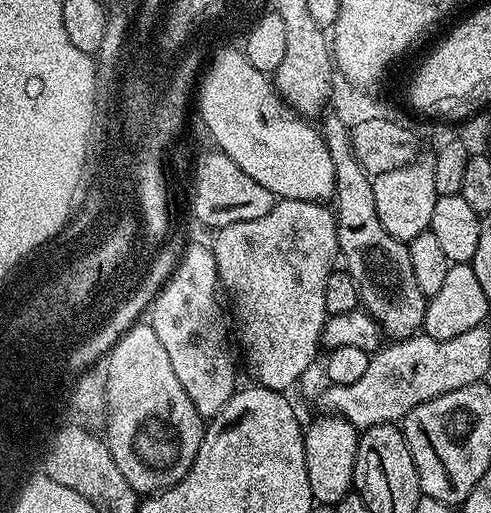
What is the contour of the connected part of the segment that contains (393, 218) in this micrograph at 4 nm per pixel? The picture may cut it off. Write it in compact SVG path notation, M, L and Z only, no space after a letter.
M421 155L411 164L386 174L372 177L374 206L378 210L378 222L382 222L386 234L395 240L409 241L418 238L418 234L429 231L434 218L434 206L437 194L434 190L434 166L431 155Z

